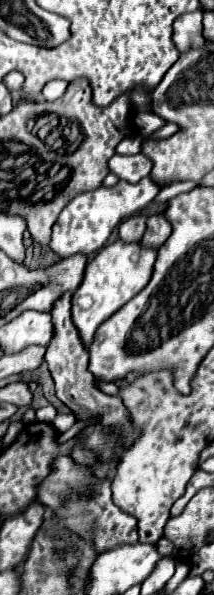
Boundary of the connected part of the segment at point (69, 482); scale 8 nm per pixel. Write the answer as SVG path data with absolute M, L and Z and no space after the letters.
M59 454L51 464L49 476L37 488L39 502L53 510L59 510L63 524L69 526L73 532L79 532L86 558L96 557L100 552L105 552L119 544L137 542L137 520L121 512L111 498L113 475L105 480L99 480L87 467L75 463L65 454Z

